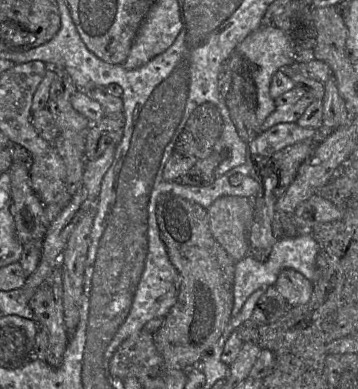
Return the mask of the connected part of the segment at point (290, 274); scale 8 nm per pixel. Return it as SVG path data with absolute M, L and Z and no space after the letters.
M293 269L282 270L275 287L291 307L307 304L313 294L313 282Z

